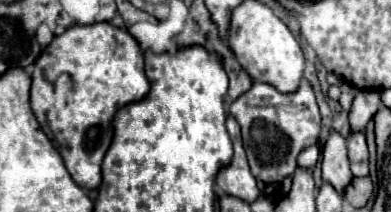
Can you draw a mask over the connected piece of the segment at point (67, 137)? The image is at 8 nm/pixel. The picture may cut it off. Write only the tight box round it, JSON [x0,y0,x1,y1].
[30,23,150,189]

